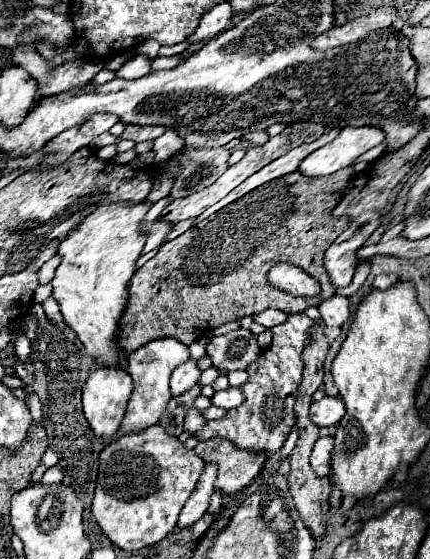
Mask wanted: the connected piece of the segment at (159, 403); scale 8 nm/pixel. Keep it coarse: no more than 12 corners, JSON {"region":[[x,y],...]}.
{"region":[[175,338],[129,356],[133,394],[119,434],[159,422],[169,378],[189,360]]}

